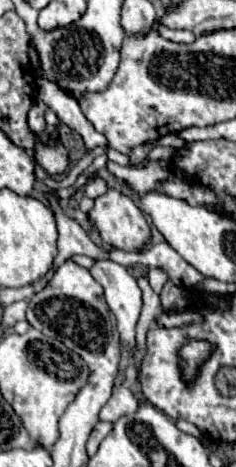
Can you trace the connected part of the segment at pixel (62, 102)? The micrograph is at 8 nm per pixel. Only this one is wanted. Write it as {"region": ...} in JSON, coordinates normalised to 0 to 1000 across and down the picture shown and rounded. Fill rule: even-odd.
{"region":[[[161,163],[153,178],[157,214],[191,218],[208,227],[208,236],[225,236],[267,266],[284,266],[292,274],[335,283],[360,300],[369,321],[386,321],[403,313],[453,317],[453,296],[436,287],[403,283],[394,270],[369,261],[369,253],[352,253],[352,240],[301,201],[267,197],[242,180],[191,171],[182,163]]]}

